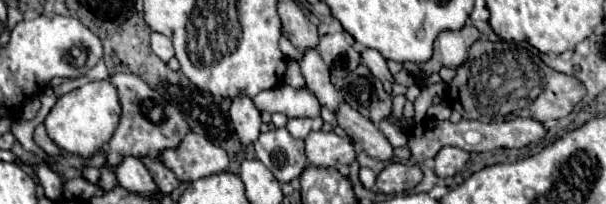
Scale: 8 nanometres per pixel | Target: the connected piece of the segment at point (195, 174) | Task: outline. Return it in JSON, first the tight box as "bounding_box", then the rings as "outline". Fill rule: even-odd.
{"bounding_box":[159,132,229,180],"outline":[[[189,132],[179,142],[177,148],[161,150],[159,160],[167,166],[179,180],[199,180],[211,174],[225,172],[229,158],[223,148],[211,144],[205,136]]]}

